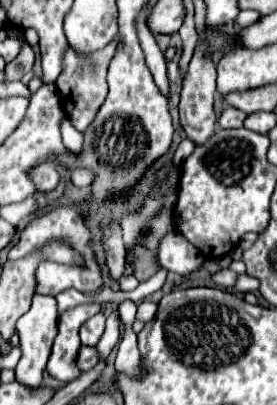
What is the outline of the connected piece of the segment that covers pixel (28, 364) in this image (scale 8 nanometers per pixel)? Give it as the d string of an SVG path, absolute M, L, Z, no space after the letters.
M36 295L32 301L32 307L28 313L24 313L18 323L16 331L20 335L20 349L22 357L16 365L16 379L28 387L40 387L42 385L42 371L46 367L46 361L50 357L52 341L56 337L56 323L58 323L58 313L56 313L56 299L46 297L46 295Z

